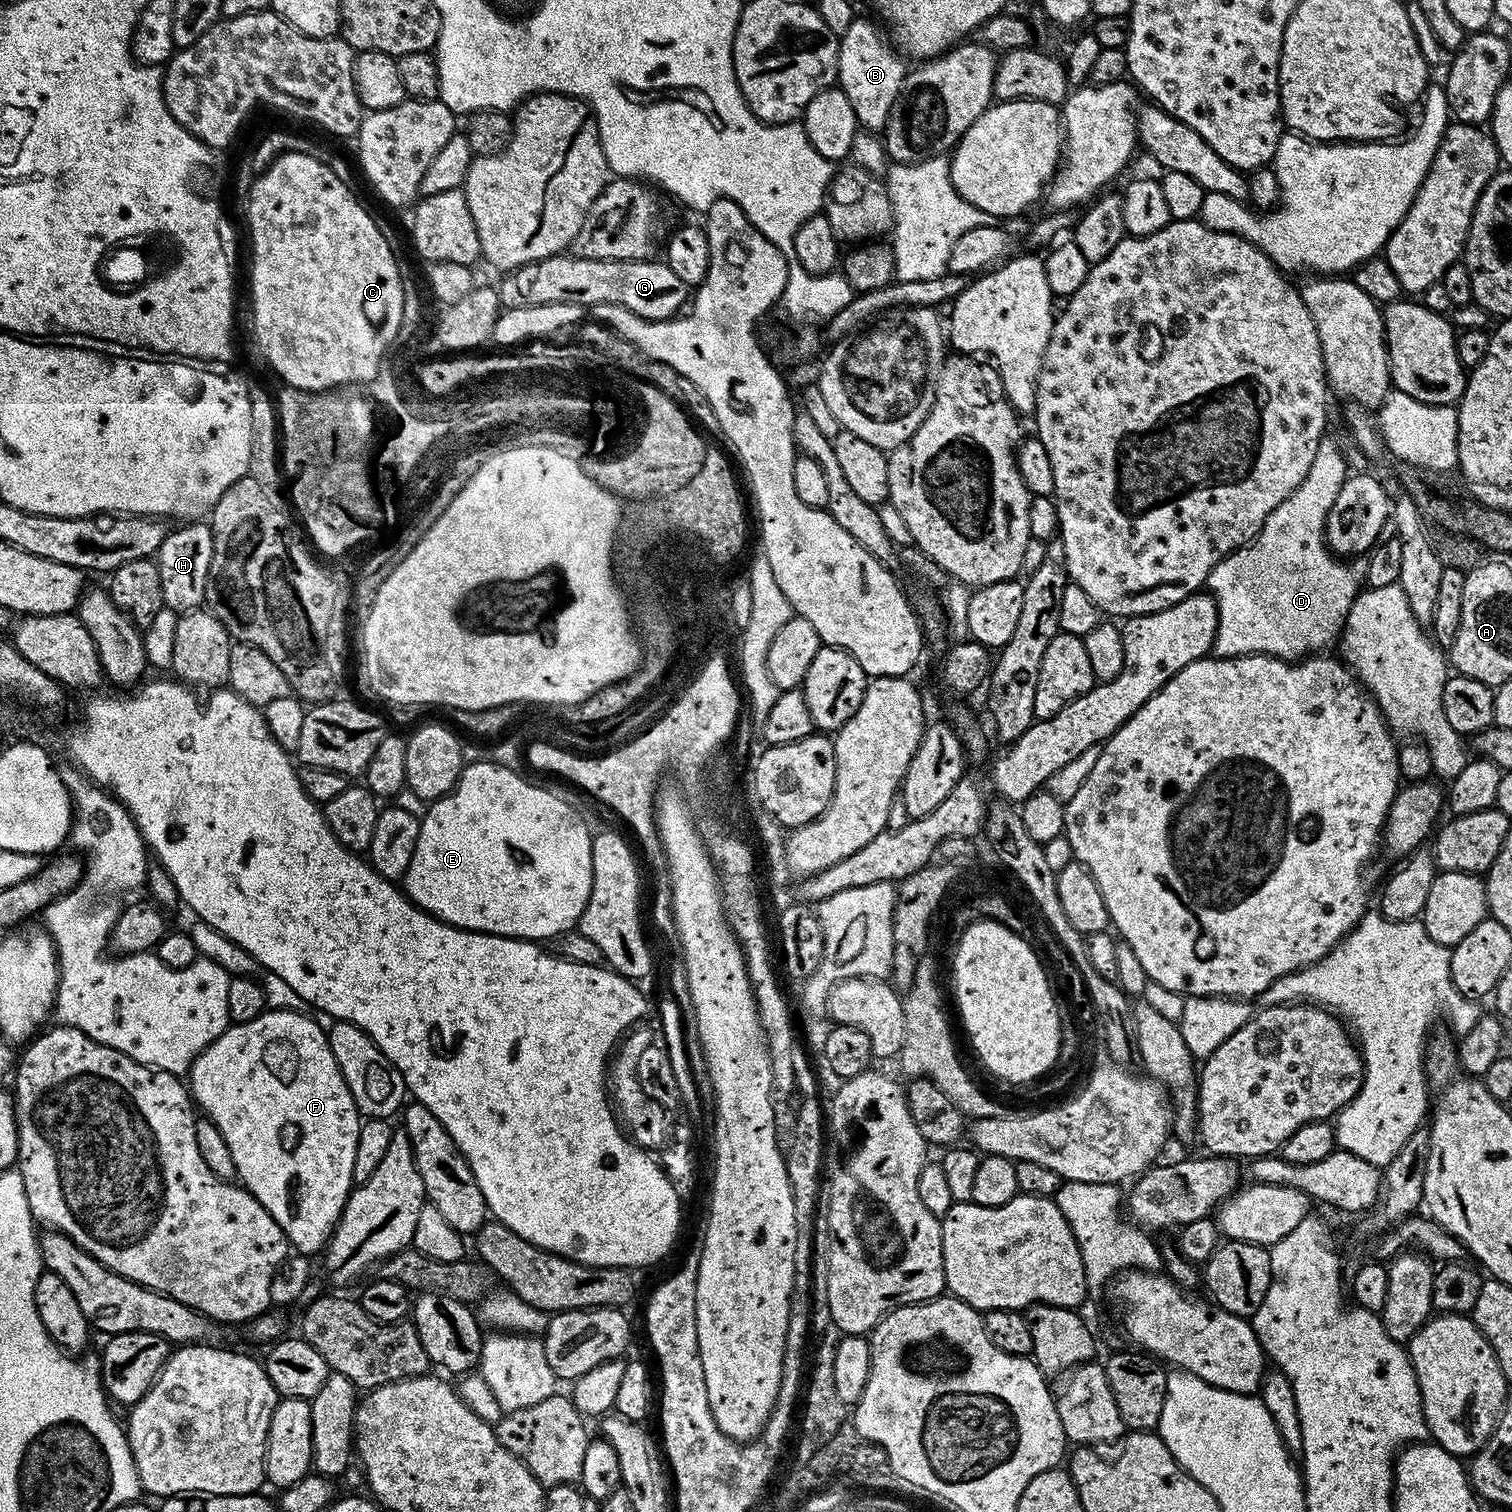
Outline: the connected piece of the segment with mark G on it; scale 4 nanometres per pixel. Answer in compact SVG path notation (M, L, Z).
M571 254L551 256L533 264L509 271L508 276L498 284L500 301L504 308L517 308L523 304L542 306L543 304L617 304L647 320L671 320L683 313L690 304L690 286L670 270L663 259L647 260L591 260L578 258Z

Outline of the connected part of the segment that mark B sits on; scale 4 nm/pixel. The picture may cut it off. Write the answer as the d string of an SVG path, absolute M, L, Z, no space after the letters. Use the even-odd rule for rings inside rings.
M858 16L850 24L846 34L839 37L838 86L850 98L854 106L854 118L865 132L883 133L890 118L890 110L896 105L898 94L904 85L906 75L905 61L895 52L891 43L879 30L864 17Z

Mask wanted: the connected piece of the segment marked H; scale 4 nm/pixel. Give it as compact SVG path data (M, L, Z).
M188 522L169 531L154 557L158 566L158 578L162 578L164 607L183 614L195 612L204 604L206 578L210 574L210 558L213 554L214 538L207 523Z

